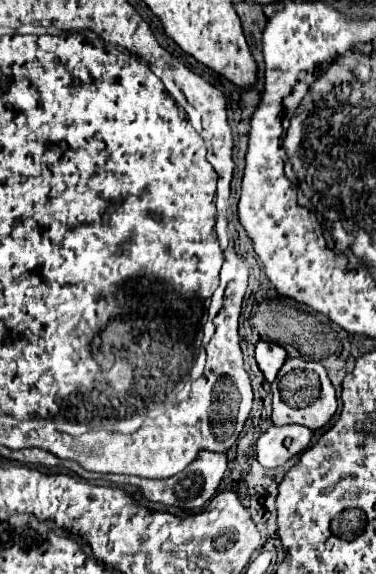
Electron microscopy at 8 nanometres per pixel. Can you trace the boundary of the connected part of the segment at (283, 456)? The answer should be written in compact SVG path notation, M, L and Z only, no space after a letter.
M271 425L257 441L257 459L265 469L285 465L291 457L305 451L313 431L303 425Z

